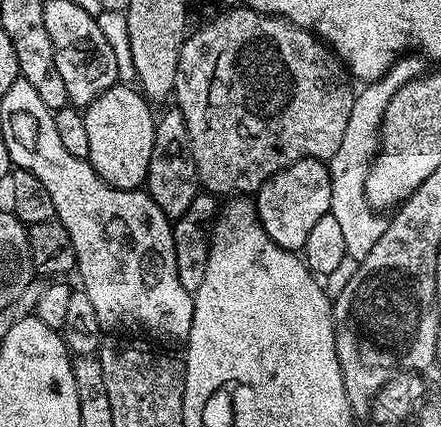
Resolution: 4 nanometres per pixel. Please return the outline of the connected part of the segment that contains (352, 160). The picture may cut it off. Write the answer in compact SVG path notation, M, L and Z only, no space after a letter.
M417 55L401 56L393 63L382 78L368 85L362 86L354 94L353 104L351 105L351 117L347 117L347 133L343 133L343 141L339 149L333 154L332 159L328 160L327 166L331 177L331 205L330 212L339 221L343 232L343 242L347 245L346 256L350 260L360 261L371 253L375 246L375 241L383 237L383 229L387 222L384 214L373 210L373 206L367 201L365 196L365 178L369 172L369 165L377 154L379 146L379 128L381 118L385 112L385 106L389 104L389 99L405 83L416 79L424 72L424 60Z

